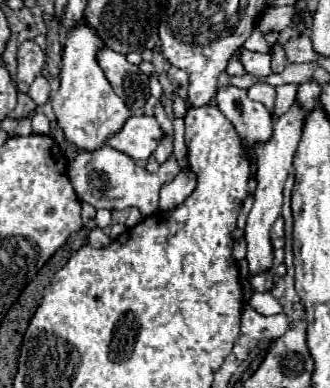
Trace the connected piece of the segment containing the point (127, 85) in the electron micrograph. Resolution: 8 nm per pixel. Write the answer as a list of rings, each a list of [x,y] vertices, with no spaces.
[[[109,48],[97,52],[97,62],[105,72],[105,78],[113,86],[115,94],[131,108],[143,108],[149,98],[149,78],[139,70],[139,66],[129,64],[123,54]]]

